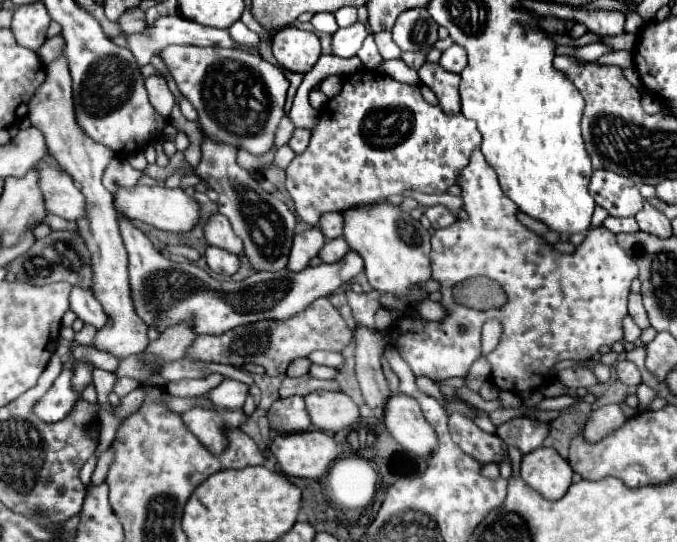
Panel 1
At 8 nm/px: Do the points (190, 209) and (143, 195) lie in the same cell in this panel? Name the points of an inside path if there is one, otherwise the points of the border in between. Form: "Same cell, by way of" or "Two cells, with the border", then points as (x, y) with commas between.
Same cell, by way of (165, 209)

